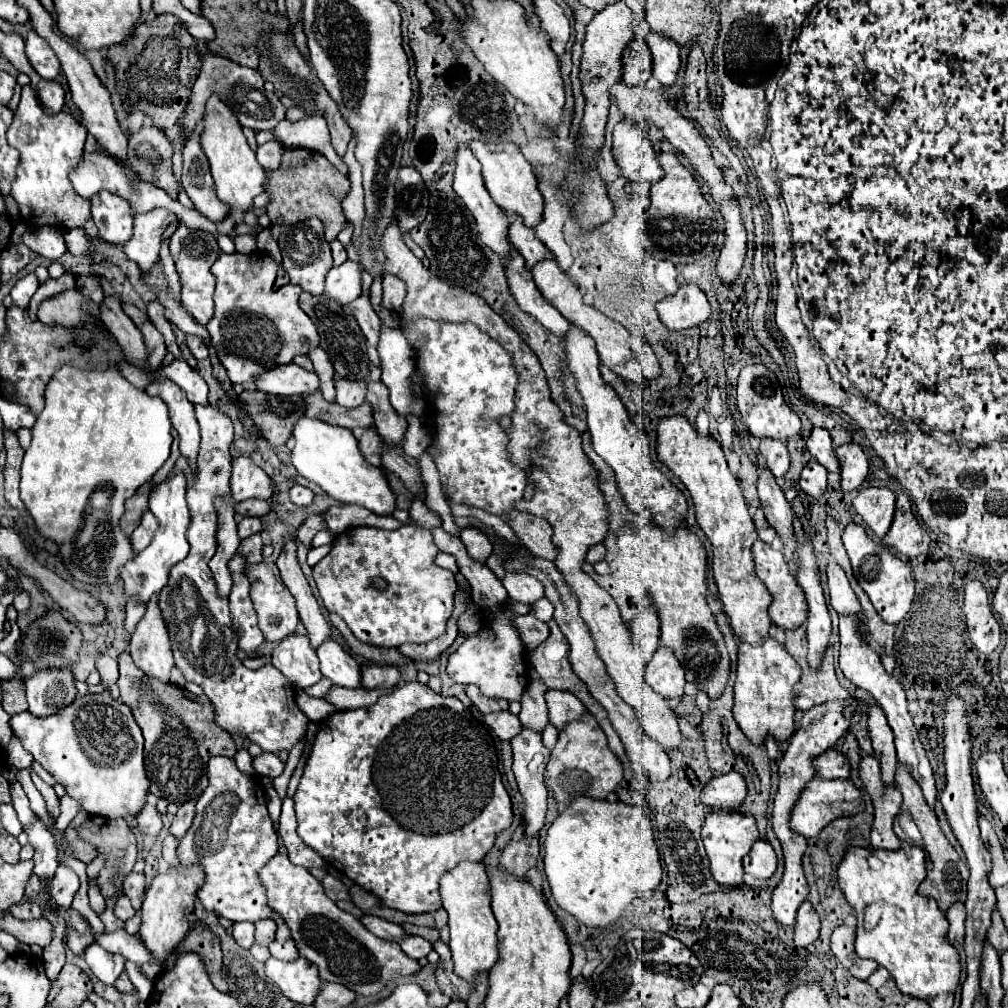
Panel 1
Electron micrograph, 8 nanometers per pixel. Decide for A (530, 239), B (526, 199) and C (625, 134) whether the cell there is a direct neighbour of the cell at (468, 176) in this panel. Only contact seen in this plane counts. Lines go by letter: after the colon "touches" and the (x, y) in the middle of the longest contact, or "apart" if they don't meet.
A: touches (508, 233)
B: touches (484, 184)
C: apart

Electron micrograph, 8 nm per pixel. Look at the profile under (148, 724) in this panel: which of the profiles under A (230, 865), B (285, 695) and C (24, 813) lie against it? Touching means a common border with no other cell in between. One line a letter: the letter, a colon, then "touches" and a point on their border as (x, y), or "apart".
A: touches (206, 771)
B: touches (214, 718)
C: apart

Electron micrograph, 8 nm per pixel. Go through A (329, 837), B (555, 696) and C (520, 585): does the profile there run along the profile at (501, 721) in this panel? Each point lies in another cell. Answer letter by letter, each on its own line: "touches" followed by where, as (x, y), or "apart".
A: touches (485, 725)
B: apart
C: apart

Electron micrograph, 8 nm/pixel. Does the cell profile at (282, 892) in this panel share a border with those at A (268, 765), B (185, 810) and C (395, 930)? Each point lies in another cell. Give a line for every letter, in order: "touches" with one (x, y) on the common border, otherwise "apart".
A: apart
B: apart
C: touches (373, 933)

